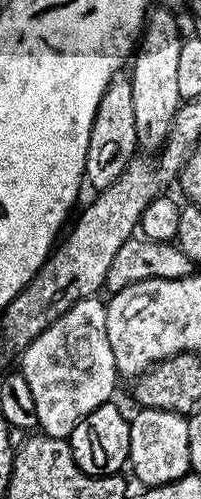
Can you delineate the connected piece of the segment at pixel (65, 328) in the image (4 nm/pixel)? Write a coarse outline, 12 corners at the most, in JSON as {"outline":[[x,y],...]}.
{"outline":[[88,297],[20,350],[40,432],[67,439],[119,374]]}

